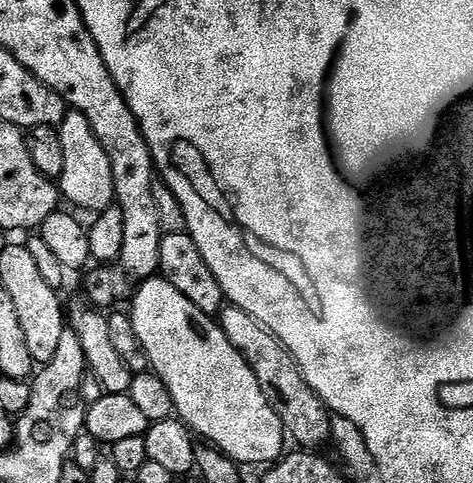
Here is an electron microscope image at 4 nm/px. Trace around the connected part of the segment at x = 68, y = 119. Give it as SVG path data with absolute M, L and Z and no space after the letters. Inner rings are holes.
M72 109L66 110L59 128L59 141L63 143L63 173L59 180L59 191L64 202L66 199L74 203L78 212L100 213L114 206L111 161L107 153L103 153L103 145L99 145L91 125L87 125L87 117Z

